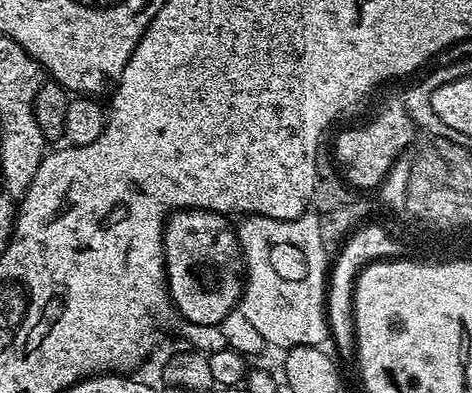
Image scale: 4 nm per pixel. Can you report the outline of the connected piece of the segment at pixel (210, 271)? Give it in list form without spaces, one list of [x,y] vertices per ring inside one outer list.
[[[191,207],[185,211],[175,211],[166,221],[164,241],[164,257],[166,258],[166,286],[170,288],[173,306],[188,323],[200,325],[219,325],[230,311],[239,306],[244,286],[244,264],[242,247],[238,243],[237,230],[232,226],[225,214],[217,211],[201,211]]]

